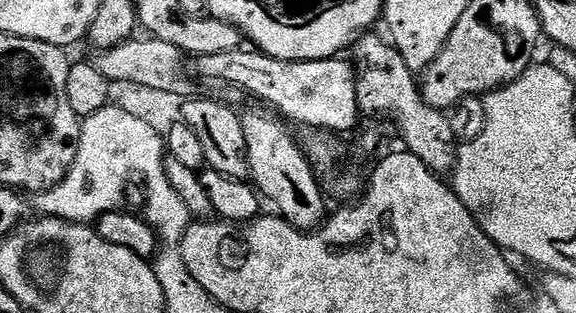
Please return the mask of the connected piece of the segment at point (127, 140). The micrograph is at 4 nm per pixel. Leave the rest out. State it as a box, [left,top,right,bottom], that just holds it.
[32,104,192,246]

